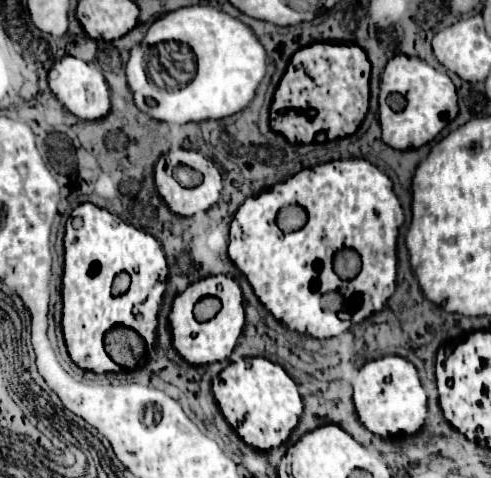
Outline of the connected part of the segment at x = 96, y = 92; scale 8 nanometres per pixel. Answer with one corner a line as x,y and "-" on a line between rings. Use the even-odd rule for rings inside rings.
65,56
61,62
53,64
53,68
49,70
49,86
55,94
55,98
75,116
85,118
85,120
99,120
103,116
107,116
109,108
111,108
111,100
109,100
109,84
105,82
101,70
97,66
91,66
79,58
73,56

